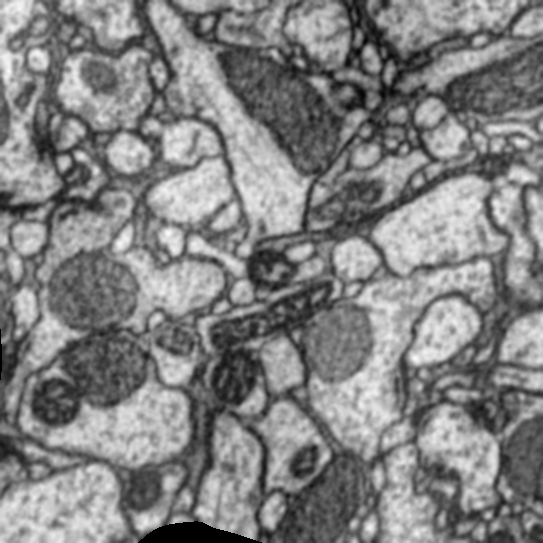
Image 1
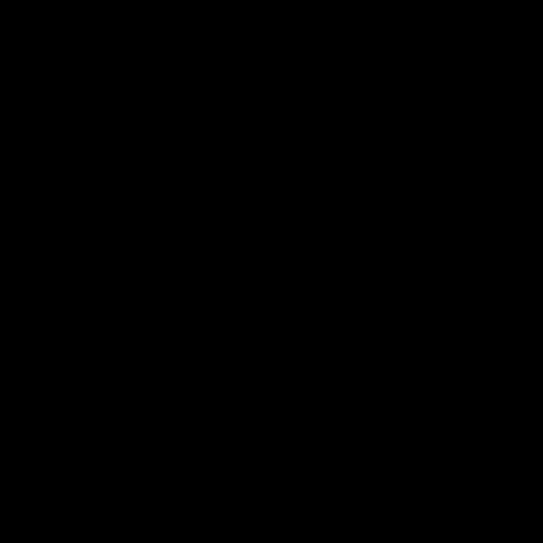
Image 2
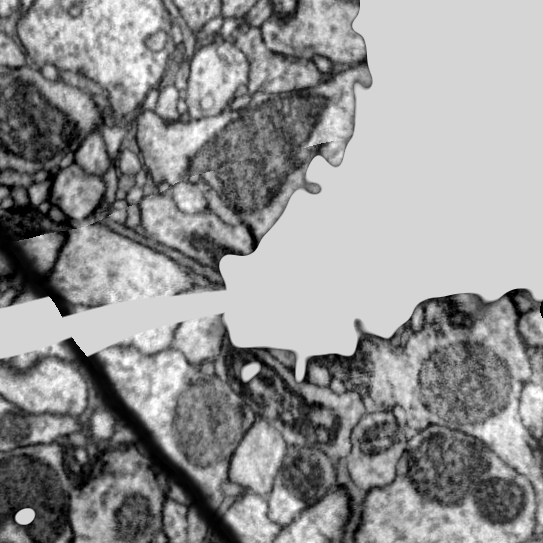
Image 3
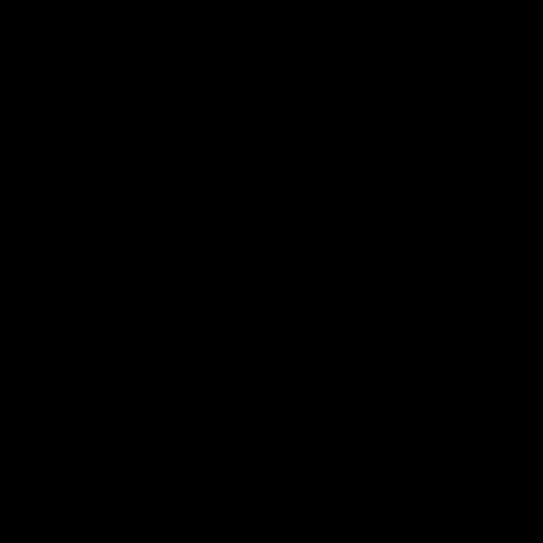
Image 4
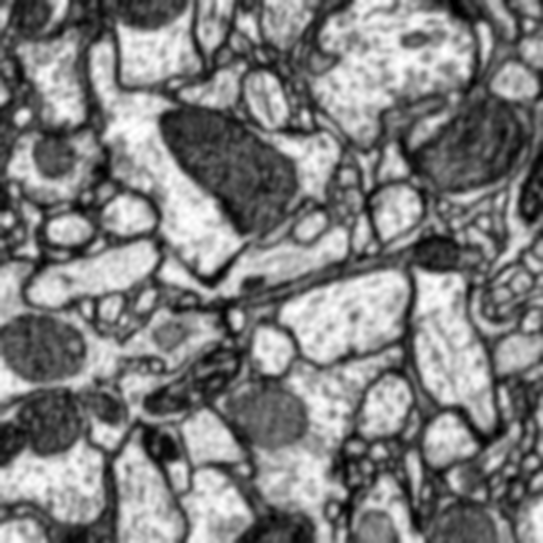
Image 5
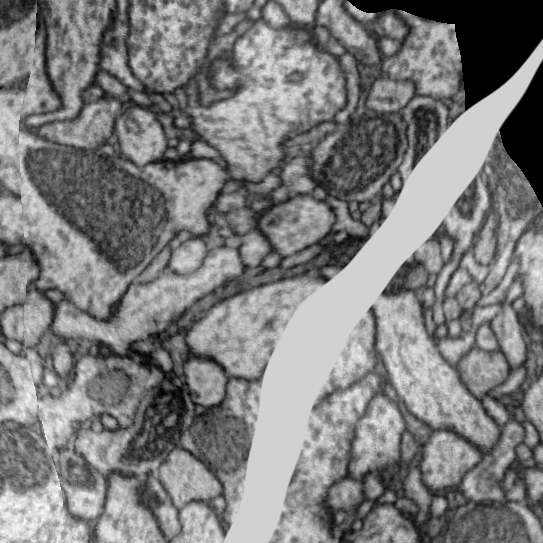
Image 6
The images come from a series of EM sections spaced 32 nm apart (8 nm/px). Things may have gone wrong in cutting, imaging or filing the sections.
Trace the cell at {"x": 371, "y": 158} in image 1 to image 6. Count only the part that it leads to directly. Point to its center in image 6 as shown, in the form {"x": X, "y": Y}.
{"x": 191, "y": 253}

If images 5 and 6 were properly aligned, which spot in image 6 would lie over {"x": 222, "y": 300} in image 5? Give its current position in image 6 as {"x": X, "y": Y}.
{"x": 136, "y": 344}

